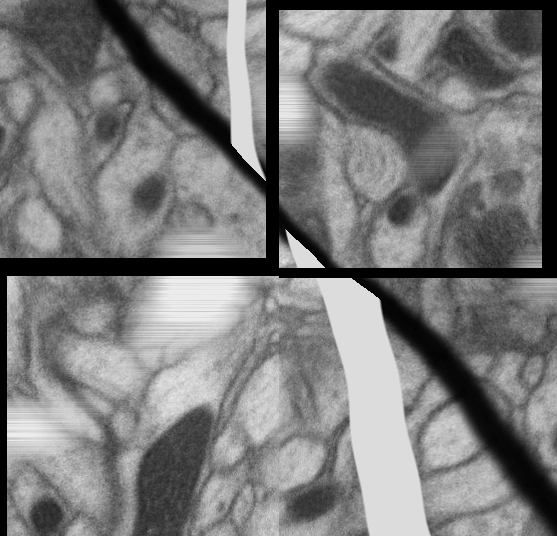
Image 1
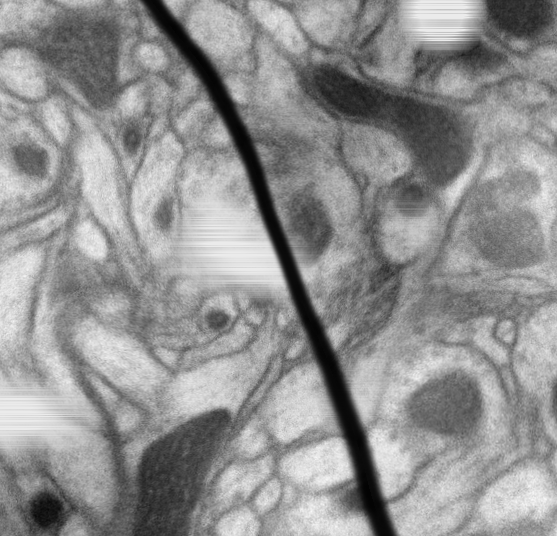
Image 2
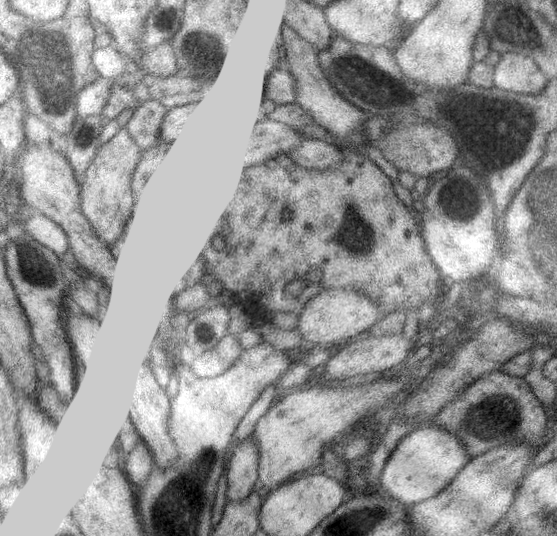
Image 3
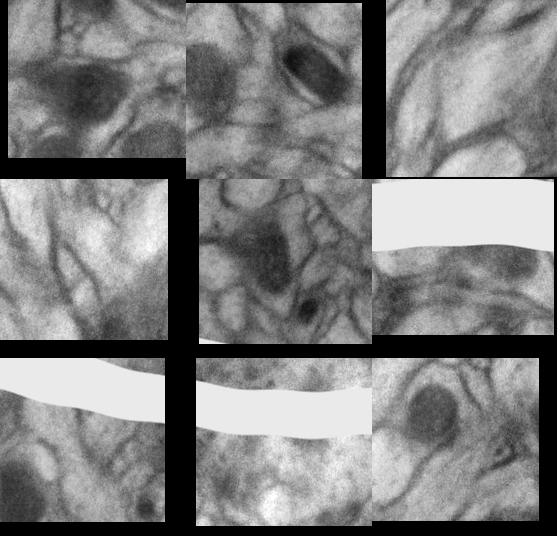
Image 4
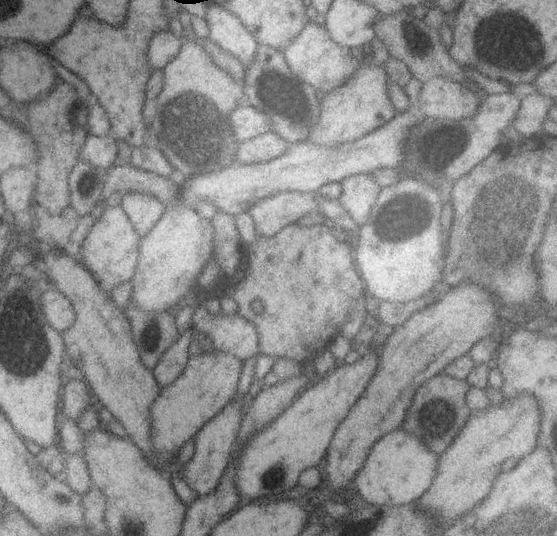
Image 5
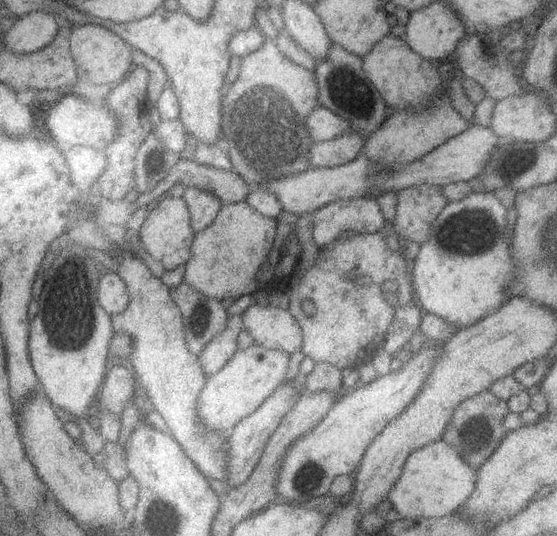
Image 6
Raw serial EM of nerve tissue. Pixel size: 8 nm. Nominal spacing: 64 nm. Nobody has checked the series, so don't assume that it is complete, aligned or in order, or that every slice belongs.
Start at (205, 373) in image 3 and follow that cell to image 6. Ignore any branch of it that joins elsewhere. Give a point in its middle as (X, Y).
(215, 356)

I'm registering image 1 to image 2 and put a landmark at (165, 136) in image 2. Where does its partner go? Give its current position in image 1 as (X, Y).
(150, 123)

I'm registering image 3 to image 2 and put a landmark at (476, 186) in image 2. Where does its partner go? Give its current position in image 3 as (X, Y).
(527, 178)

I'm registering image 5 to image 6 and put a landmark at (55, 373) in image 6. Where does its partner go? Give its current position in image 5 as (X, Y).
(14, 396)

